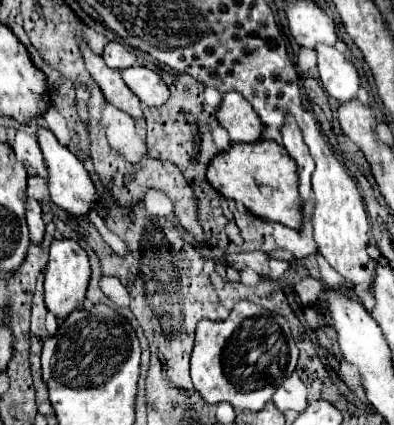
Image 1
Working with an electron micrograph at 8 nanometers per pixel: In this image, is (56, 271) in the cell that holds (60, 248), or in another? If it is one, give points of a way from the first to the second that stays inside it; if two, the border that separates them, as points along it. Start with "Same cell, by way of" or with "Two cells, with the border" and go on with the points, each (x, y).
Same cell, by way of (57, 270)

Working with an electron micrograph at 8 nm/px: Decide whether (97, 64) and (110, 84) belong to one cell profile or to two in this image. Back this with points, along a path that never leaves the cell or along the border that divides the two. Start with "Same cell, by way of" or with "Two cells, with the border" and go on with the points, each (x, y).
Same cell, by way of (99, 76)

